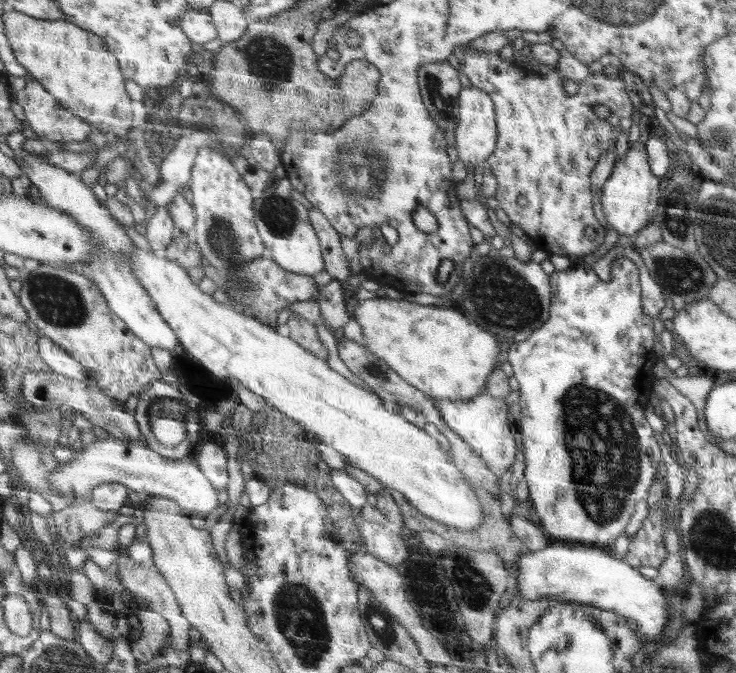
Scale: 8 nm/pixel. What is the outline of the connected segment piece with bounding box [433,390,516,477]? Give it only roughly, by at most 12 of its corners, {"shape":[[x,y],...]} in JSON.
{"shape":[[486,390],[436,397],[445,423],[500,477],[516,442],[507,402]]}

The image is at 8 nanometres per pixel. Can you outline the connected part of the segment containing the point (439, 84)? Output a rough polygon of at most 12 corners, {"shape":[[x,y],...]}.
{"shape":[[418,66],[424,106],[444,130],[458,126],[459,71]]}

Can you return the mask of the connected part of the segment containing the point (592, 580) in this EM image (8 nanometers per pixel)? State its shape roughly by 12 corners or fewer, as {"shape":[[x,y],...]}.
{"shape":[[552,544],[521,557],[524,600],[612,610],[654,643],[662,590],[608,548]]}

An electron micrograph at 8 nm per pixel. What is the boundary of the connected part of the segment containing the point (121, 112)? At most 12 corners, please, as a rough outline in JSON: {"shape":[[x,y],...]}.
{"shape":[[13,10],[19,63],[102,133],[134,125],[106,40]]}

